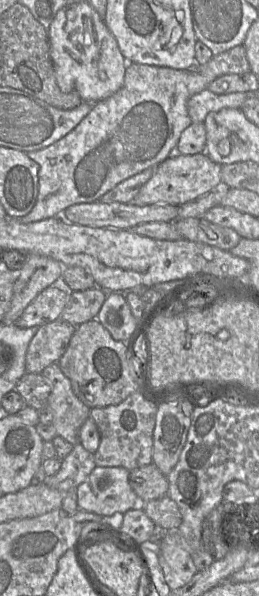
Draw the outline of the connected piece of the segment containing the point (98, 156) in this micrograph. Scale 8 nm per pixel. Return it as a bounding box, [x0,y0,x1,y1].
[17,63,217,223]

